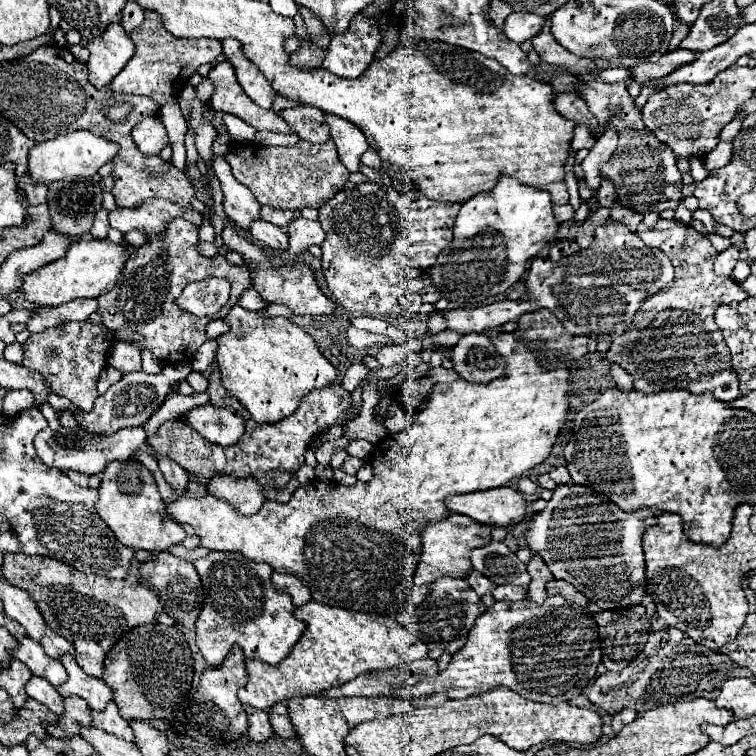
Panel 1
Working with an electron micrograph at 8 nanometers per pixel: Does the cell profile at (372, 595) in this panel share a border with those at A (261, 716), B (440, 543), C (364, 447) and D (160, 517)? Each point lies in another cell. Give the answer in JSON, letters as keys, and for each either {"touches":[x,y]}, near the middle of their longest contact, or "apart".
{"A":"apart","B":{"touches":[420,558]},"C":{"touches":[372,451]},"D":{"touches":[171,516]}}

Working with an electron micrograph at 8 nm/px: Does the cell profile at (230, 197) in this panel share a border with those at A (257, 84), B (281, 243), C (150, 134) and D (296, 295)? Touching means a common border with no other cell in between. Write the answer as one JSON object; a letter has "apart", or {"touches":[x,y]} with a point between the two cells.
{"A":"apart","B":{"touches":[251,223]},"C":"apart","D":{"touches":[233,223]}}

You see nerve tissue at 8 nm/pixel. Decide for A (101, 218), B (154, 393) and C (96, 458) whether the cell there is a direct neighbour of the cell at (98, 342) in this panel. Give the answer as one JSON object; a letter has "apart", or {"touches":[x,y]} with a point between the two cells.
{"A":"apart","B":{"touches":[91,408]},"C":"apart"}

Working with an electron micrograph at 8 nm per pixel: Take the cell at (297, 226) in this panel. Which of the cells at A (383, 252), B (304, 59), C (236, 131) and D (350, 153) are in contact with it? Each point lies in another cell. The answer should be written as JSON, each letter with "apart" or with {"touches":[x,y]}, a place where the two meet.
{"A":{"touches":[324,232]},"B":"apart","C":"apart","D":"apart"}

